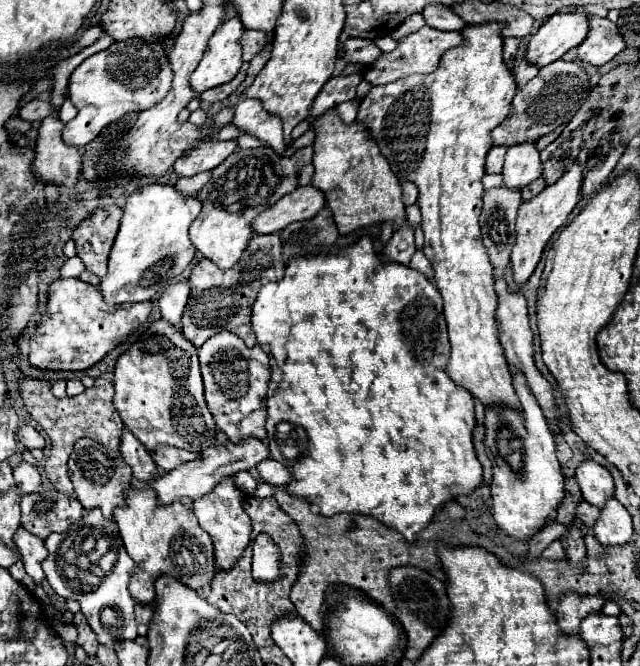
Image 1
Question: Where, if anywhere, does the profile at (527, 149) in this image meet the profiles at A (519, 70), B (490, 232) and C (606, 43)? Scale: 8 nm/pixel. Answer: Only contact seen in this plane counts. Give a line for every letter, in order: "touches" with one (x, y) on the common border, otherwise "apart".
A: apart
B: touches (510, 189)
C: apart

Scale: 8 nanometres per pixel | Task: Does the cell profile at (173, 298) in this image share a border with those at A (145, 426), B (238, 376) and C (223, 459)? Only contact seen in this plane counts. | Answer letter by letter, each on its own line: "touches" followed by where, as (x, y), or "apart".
A: touches (170, 323)
B: apart
C: apart

